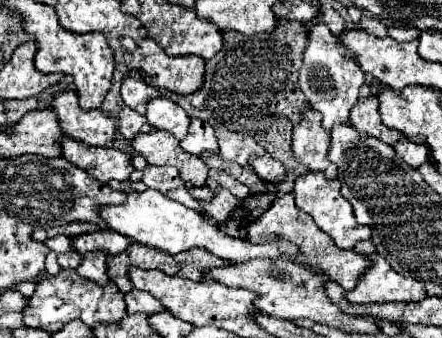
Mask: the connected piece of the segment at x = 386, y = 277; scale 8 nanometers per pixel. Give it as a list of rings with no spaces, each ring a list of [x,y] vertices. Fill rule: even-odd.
[[[377,253],[367,257],[371,265],[363,271],[355,289],[345,293],[345,299],[351,303],[389,303],[389,301],[419,301],[425,299],[425,287],[417,279],[405,279],[395,273],[389,263]]]

